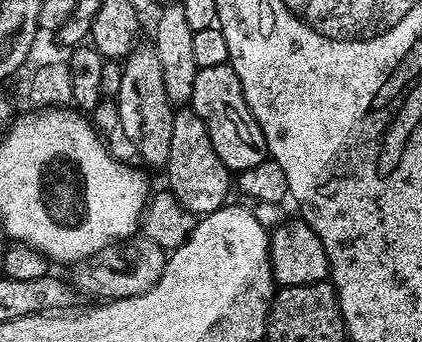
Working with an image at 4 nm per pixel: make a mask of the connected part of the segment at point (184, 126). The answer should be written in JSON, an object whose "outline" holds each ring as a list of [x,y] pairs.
{"outline":[[[193,109],[175,110],[172,121],[172,145],[168,145],[168,161],[164,174],[170,184],[168,190],[175,195],[176,201],[195,217],[211,215],[227,202],[226,166],[216,157],[206,126],[200,121]]]}

